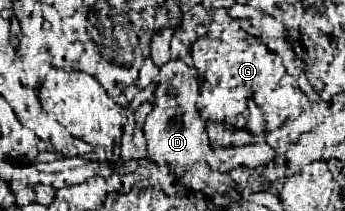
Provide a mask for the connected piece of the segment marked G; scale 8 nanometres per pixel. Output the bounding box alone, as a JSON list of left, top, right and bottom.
[192,19,310,133]

